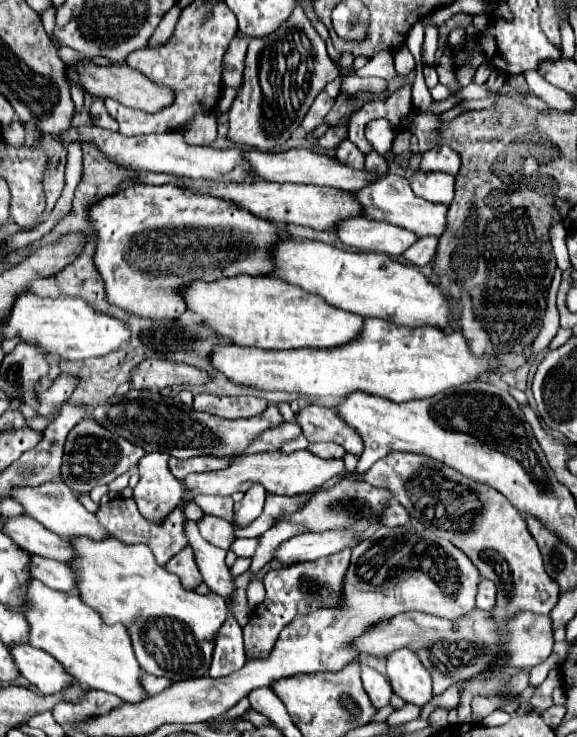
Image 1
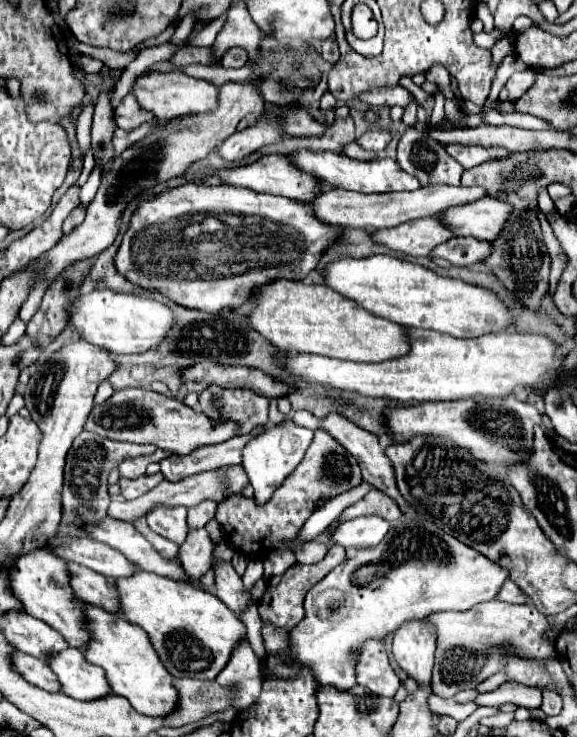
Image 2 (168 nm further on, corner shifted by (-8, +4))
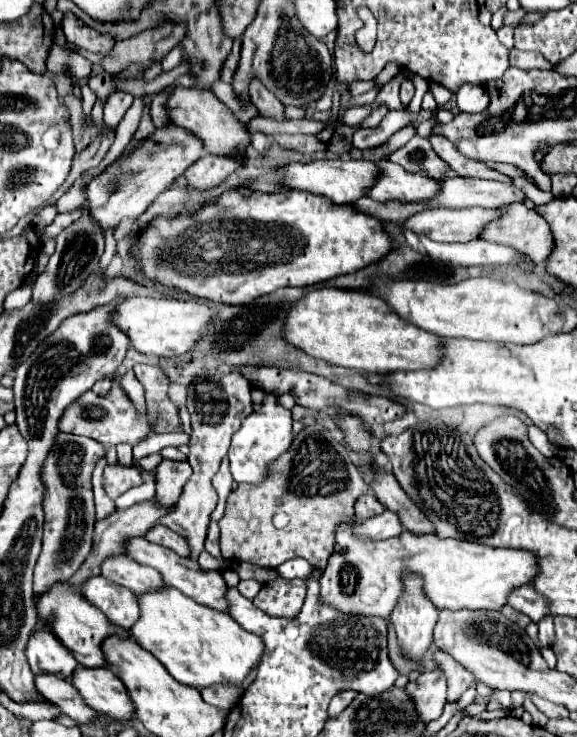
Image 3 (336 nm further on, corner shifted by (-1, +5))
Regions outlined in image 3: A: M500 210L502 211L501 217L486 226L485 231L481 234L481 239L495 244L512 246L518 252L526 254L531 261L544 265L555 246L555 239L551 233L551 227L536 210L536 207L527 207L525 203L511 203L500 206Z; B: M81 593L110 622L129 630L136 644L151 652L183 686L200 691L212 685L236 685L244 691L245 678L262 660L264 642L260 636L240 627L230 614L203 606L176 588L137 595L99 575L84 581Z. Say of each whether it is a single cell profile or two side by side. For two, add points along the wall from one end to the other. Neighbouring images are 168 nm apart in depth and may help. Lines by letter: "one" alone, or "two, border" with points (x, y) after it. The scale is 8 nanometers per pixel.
A: one
B: two, border (138, 595), (139, 616), (128, 629)

